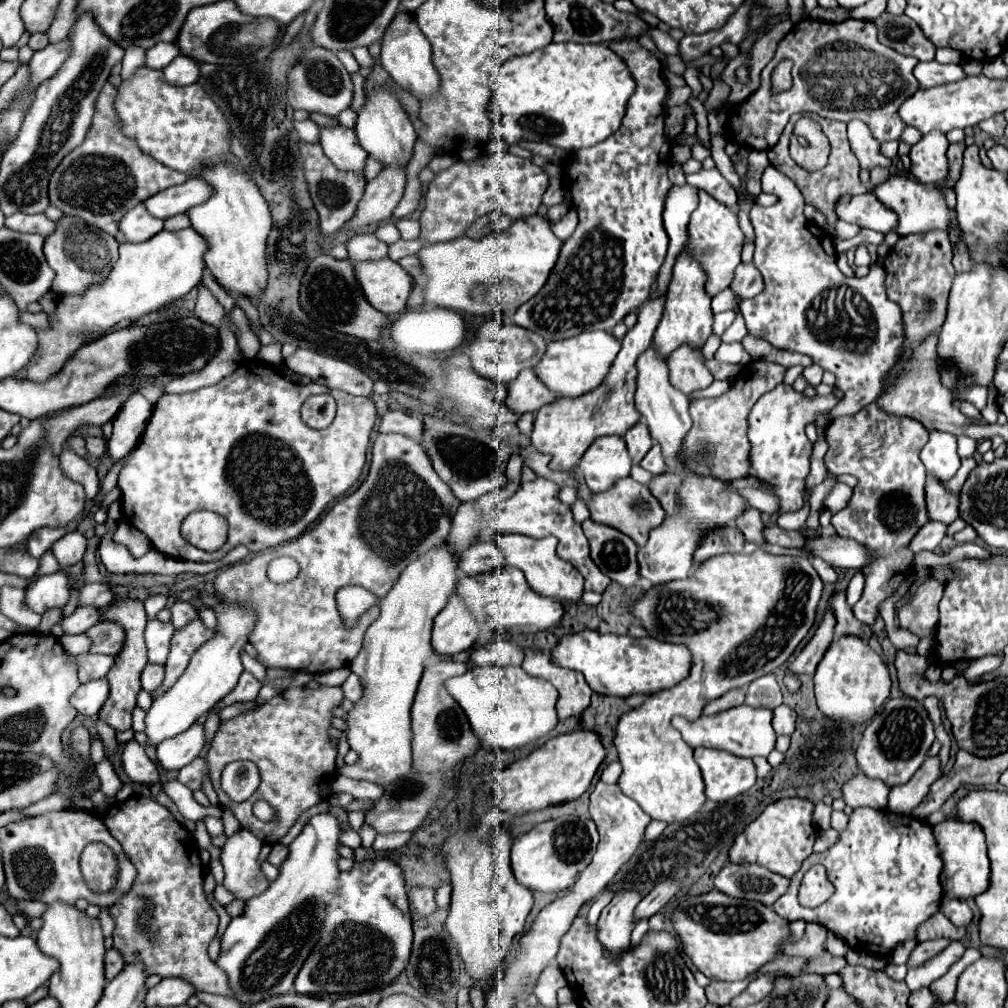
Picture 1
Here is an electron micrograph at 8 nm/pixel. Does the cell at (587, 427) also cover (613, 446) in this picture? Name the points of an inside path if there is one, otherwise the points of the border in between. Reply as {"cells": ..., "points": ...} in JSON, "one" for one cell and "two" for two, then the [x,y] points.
{"cells":"two","points":[[576,471],[578,463],[582,460],[584,453],[592,446],[592,443],[596,439],[608,435],[617,435],[624,438]]}

